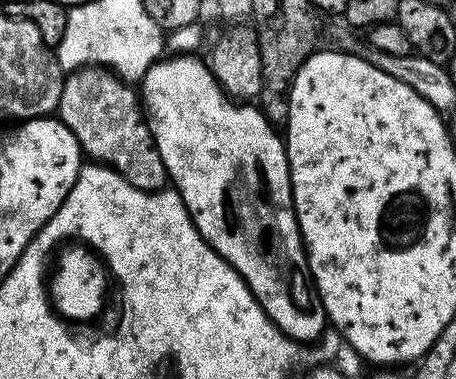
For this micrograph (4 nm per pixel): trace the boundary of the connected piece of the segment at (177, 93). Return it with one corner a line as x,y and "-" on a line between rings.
165,56
154,62
153,66
139,81
139,97
143,107
145,121
149,123
149,130
157,145
159,156
165,165
165,172
172,189
176,190
178,196
183,200
195,228
203,236
203,240
211,249
222,258
247,284
247,288
255,296
255,300
263,308
272,322
285,331
294,340
316,339
318,337
316,326
317,318
313,313
318,313
319,306
315,301
315,290
311,285
309,276
309,260
305,256
305,247
301,241
301,229
297,223
297,213
293,207
293,185
289,175
289,158
285,154
285,144
282,135
278,133
272,122
261,113
260,109
253,104
242,104
234,100
222,90
208,65
205,66
196,56

